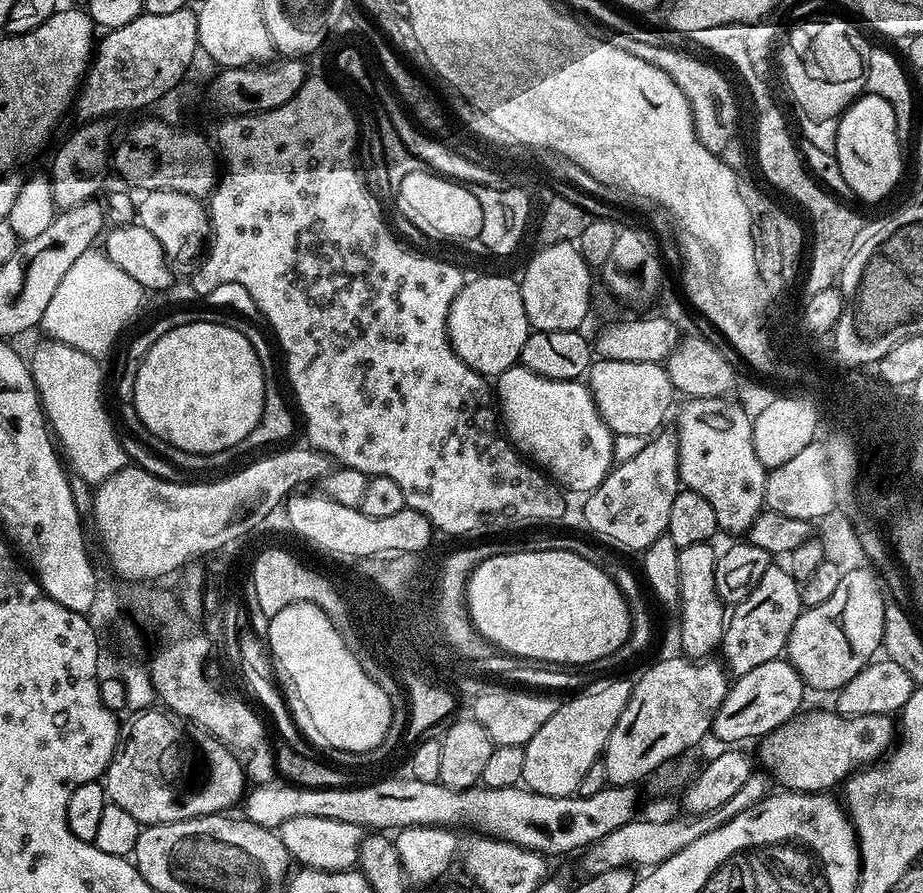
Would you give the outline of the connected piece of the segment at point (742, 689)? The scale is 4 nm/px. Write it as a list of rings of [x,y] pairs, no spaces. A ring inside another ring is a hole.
[[[787,659],[765,662],[749,673],[735,677],[729,683],[728,693],[714,714],[711,735],[716,735],[724,746],[740,746],[743,740],[759,741],[780,728],[801,711],[806,685],[798,670]]]

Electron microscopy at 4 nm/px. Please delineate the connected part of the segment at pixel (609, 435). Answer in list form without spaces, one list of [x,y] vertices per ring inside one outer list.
[[[523,366],[507,368],[494,380],[494,396],[502,417],[502,428],[511,445],[535,467],[543,470],[561,489],[587,494],[608,477],[614,467],[612,441],[614,434],[598,414],[587,383],[580,380],[551,380],[534,374]]]

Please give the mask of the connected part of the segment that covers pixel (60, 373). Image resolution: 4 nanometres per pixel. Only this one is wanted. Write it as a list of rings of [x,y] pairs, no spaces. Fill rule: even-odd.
[[[44,338],[41,341],[41,344],[33,350],[32,356],[30,355],[30,367],[45,417],[62,449],[67,467],[73,473],[76,471],[89,486],[101,484],[103,480],[110,478],[110,474],[118,474],[118,470],[122,470],[129,463],[121,437],[112,429],[112,420],[104,409],[103,398],[100,397],[101,361],[74,346],[66,346],[66,342],[58,342],[51,338]]]

